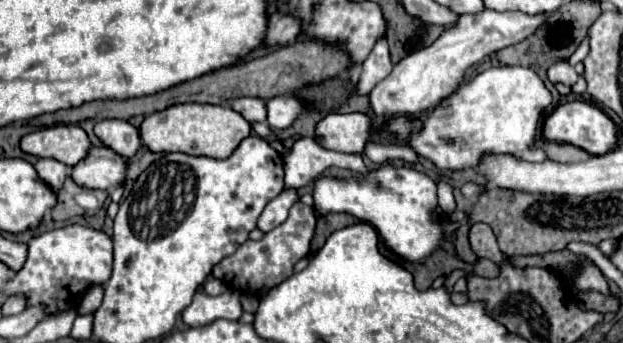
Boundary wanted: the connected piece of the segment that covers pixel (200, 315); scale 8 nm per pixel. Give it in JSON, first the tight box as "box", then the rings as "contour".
{"box":[183,290,243,326],"contour":[[[227,290],[215,298],[207,296],[205,292],[197,292],[193,296],[193,302],[183,310],[183,322],[187,326],[205,326],[213,320],[225,318],[225,320],[239,320],[243,314],[239,292]]]}

